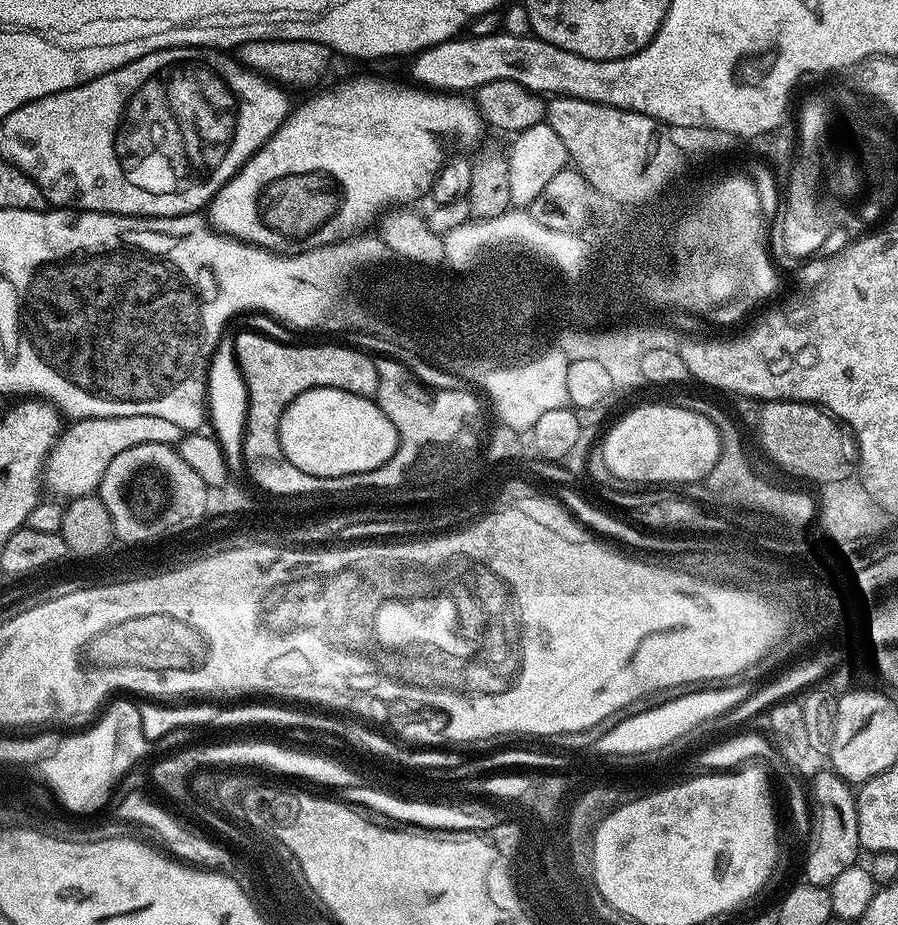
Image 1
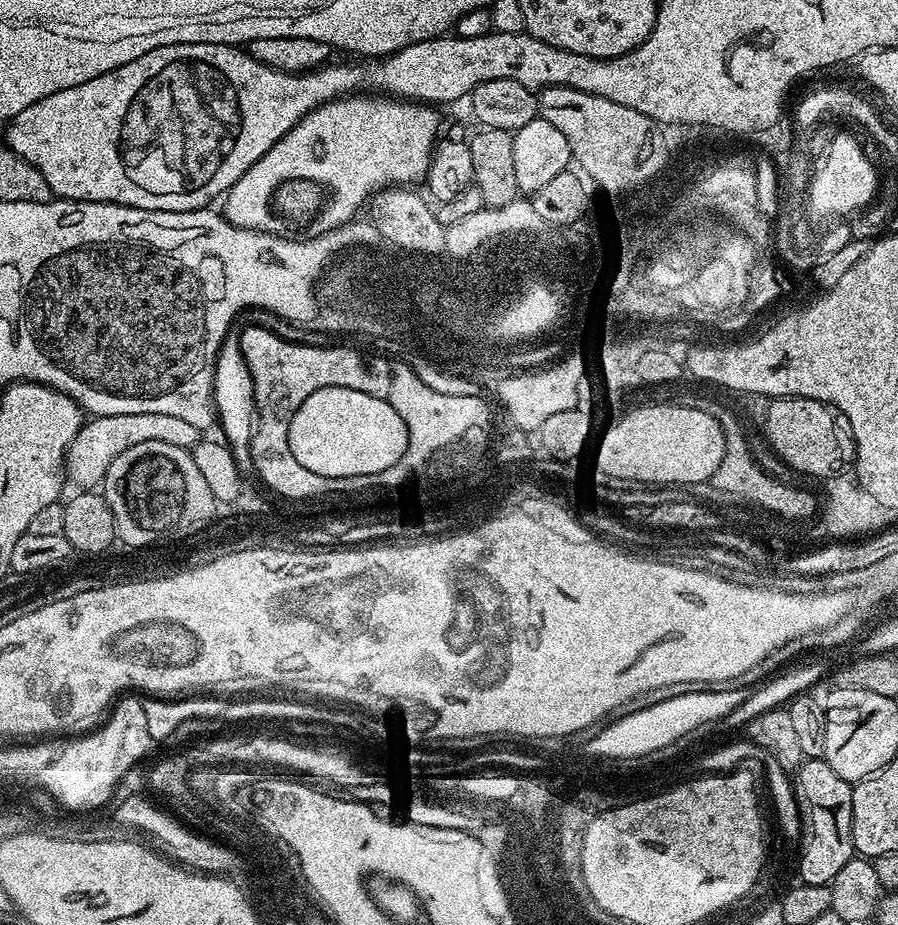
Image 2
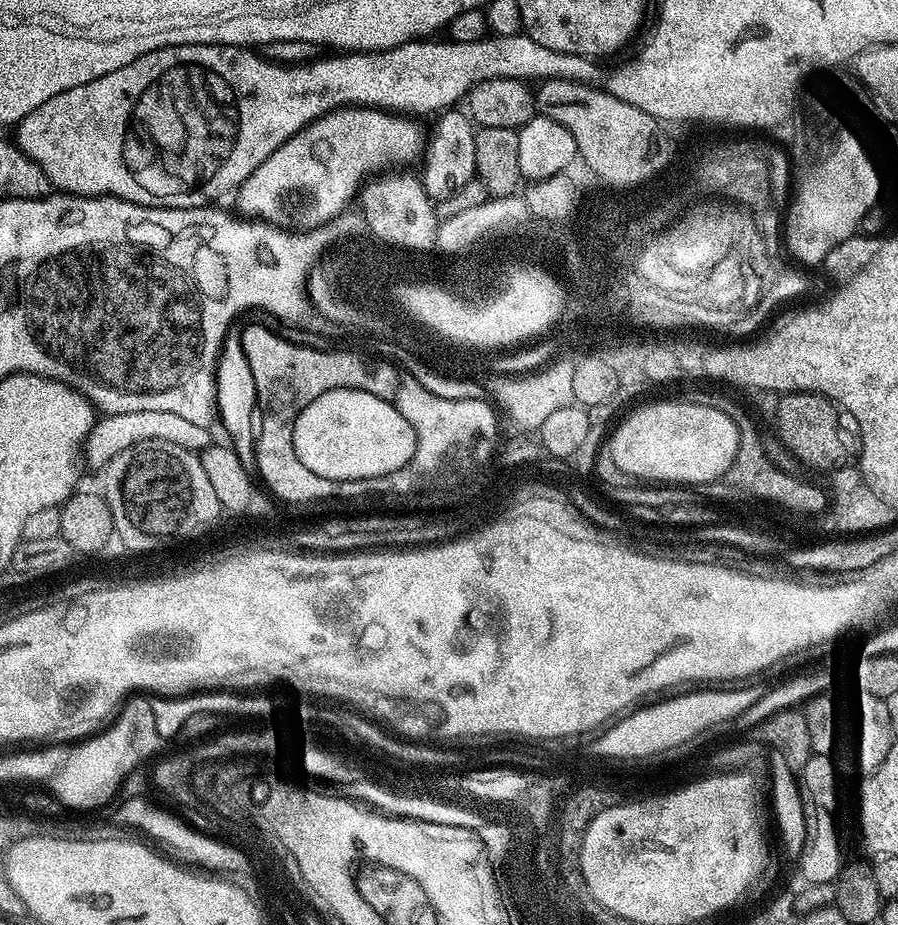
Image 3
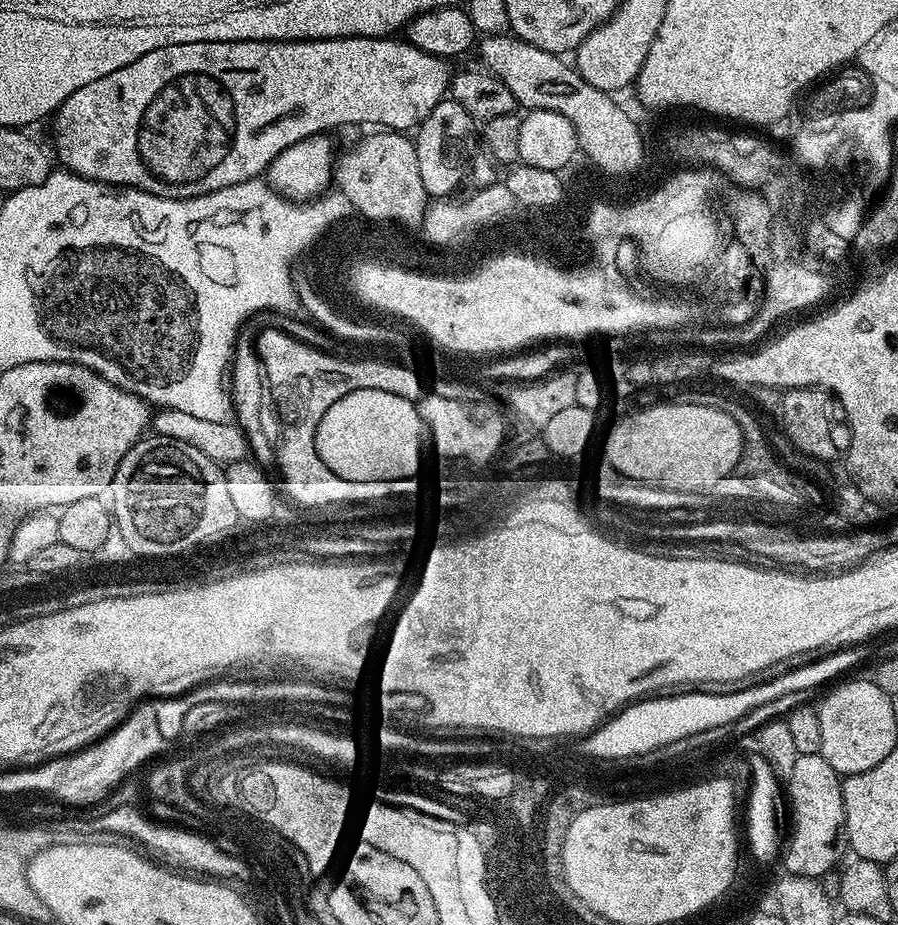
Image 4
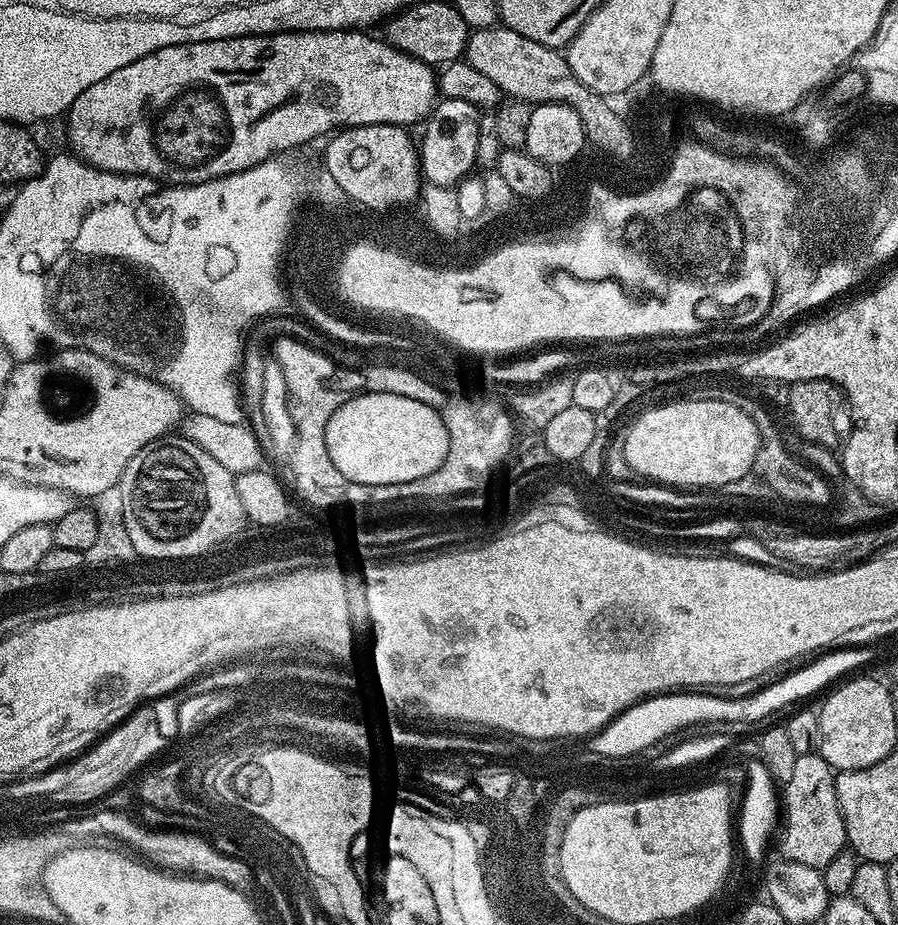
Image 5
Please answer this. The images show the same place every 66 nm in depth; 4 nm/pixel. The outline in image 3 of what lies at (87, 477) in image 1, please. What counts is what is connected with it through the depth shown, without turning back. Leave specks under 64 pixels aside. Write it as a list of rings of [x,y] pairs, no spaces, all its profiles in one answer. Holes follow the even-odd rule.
[[[134,410],[126,414],[108,414],[99,419],[93,425],[92,435],[88,442],[92,454],[99,461],[99,465],[106,465],[122,450],[130,450],[138,442],[150,442],[151,440],[165,440],[174,442],[174,446],[182,446],[186,450],[194,453],[201,453],[213,443],[214,437],[211,436],[208,428],[198,426],[194,422],[188,422],[179,414],[169,414],[167,410]]]

